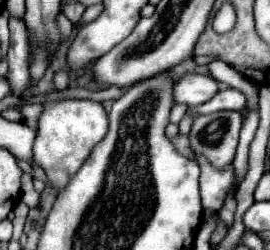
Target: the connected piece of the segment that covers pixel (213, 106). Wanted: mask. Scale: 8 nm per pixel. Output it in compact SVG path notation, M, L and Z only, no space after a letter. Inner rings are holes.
M227 88L223 92L217 92L209 102L201 106L193 106L187 112L195 116L205 116L205 114L213 114L219 110L245 110L245 104L247 104L247 98L243 92L235 88Z

